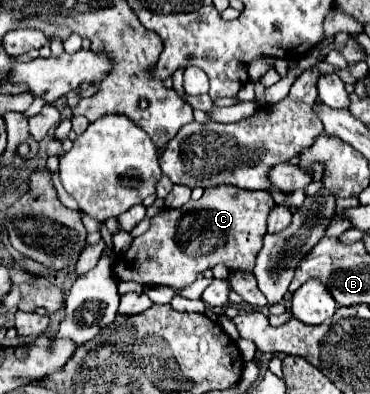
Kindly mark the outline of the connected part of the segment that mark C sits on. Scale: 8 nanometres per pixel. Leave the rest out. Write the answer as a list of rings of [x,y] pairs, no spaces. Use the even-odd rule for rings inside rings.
[[[217,185],[205,189],[199,201],[187,201],[181,209],[163,209],[159,215],[153,217],[149,229],[133,239],[129,251],[117,257],[113,265],[113,273],[117,279],[137,281],[141,285],[167,285],[175,289],[183,289],[191,285],[199,273],[205,269],[215,267],[217,263],[227,265],[229,271],[253,271],[255,257],[259,247],[263,245],[263,235],[267,231],[267,215],[273,209],[273,199],[269,193],[263,191],[245,191],[235,189],[231,185]]]

